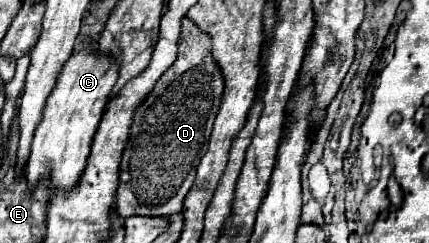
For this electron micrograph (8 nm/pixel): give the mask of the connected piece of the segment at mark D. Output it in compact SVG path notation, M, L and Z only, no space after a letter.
M191 19L181 21L181 37L177 41L177 61L169 67L149 93L145 101L135 109L131 133L123 151L121 161L121 175L119 175L119 189L117 189L117 213L121 217L131 215L173 215L179 213L183 207L183 199L193 185L195 169L205 155L209 135L213 129L213 113L217 115L221 93L223 93L223 75L211 57L211 37L203 33Z

